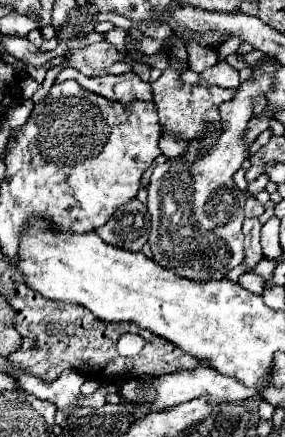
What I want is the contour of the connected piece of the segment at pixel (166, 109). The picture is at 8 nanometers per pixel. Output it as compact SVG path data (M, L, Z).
M168 58L168 68L162 72L162 76L152 84L154 90L154 104L158 110L162 132L180 134L182 138L202 138L208 130L208 124L214 124L216 132L222 130L222 118L220 118L220 104L234 98L236 88L220 88L220 86L188 86L182 84L180 72L188 70L188 62L178 62L176 58Z

